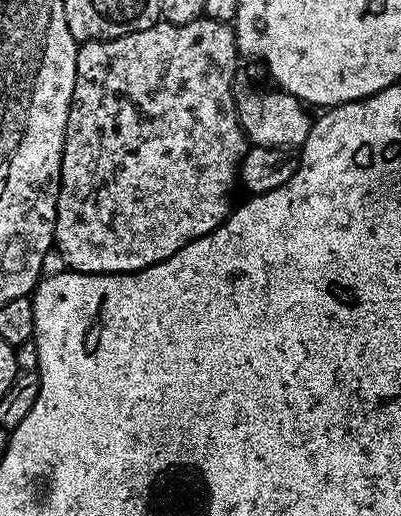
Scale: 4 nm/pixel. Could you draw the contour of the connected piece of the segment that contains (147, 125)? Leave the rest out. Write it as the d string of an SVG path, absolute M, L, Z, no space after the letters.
M199 18L187 24L159 22L148 30L133 32L115 40L88 40L79 43L76 58L76 90L72 90L72 106L62 151L62 177L56 202L53 247L63 255L71 272L138 272L168 259L188 242L206 236L225 222L232 211L230 195L239 183L239 168L248 149L245 130L238 120L234 105L234 71L238 68L240 53L233 27L224 22Z

